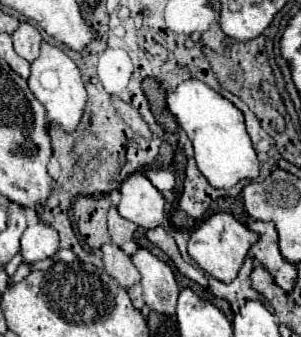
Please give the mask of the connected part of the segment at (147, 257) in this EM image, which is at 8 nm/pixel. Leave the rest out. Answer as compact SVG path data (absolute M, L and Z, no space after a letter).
M138 248L138 252L132 256L132 262L142 274L140 284L144 290L146 306L160 314L174 314L180 288L170 264L146 248Z

